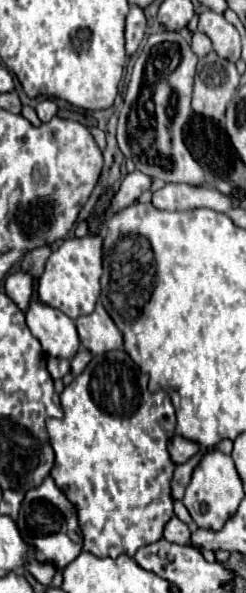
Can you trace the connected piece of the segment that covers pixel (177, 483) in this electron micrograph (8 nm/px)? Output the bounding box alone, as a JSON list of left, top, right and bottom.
[170,451,202,501]

